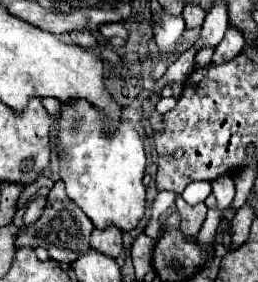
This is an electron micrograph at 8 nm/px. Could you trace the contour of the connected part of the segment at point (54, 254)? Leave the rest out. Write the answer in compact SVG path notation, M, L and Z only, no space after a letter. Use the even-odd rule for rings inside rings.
M58 180L52 188L52 192L48 194L48 204L44 208L44 214L32 222L32 224L26 224L18 230L18 236L16 236L16 248L36 248L36 246L42 246L48 250L50 258L56 260L56 262L74 262L90 244L90 232L92 232L94 224L92 220L66 196L64 192L64 184Z

